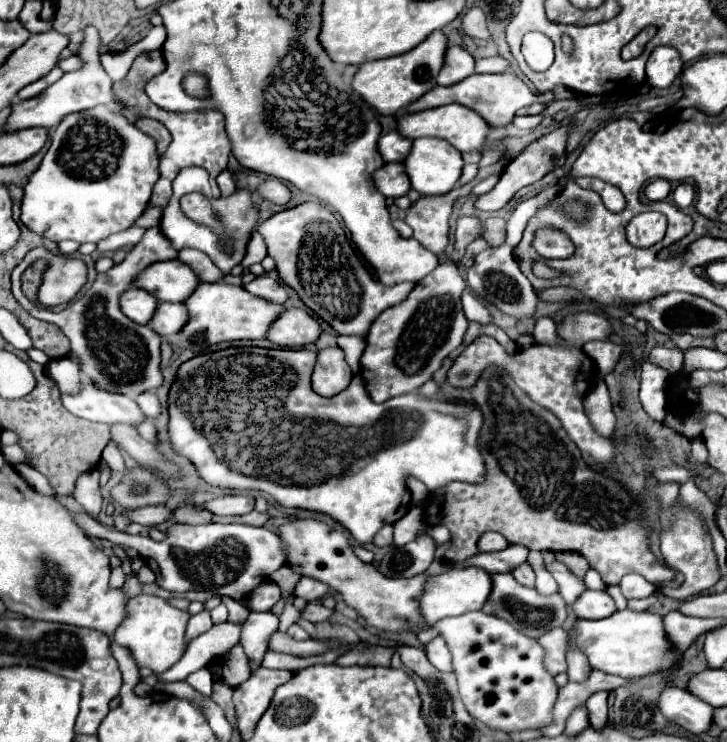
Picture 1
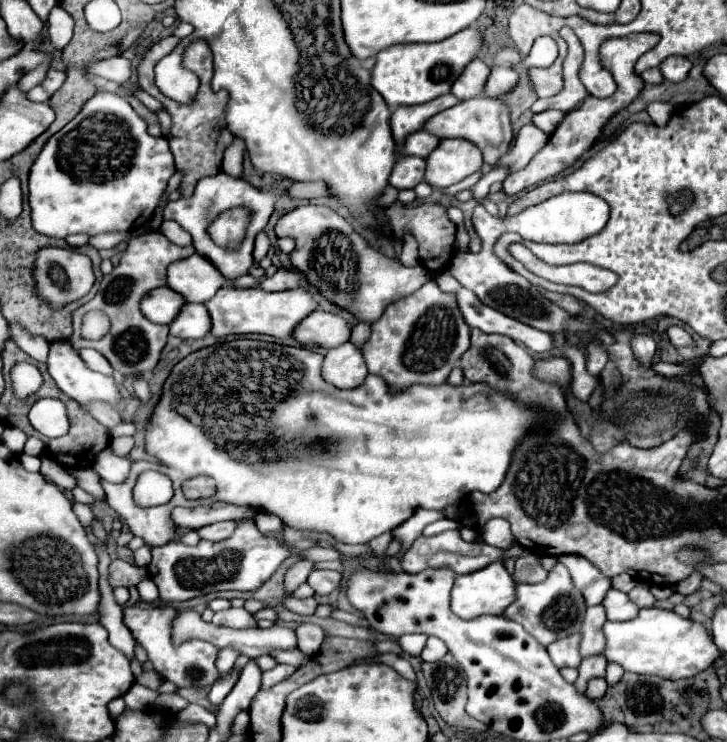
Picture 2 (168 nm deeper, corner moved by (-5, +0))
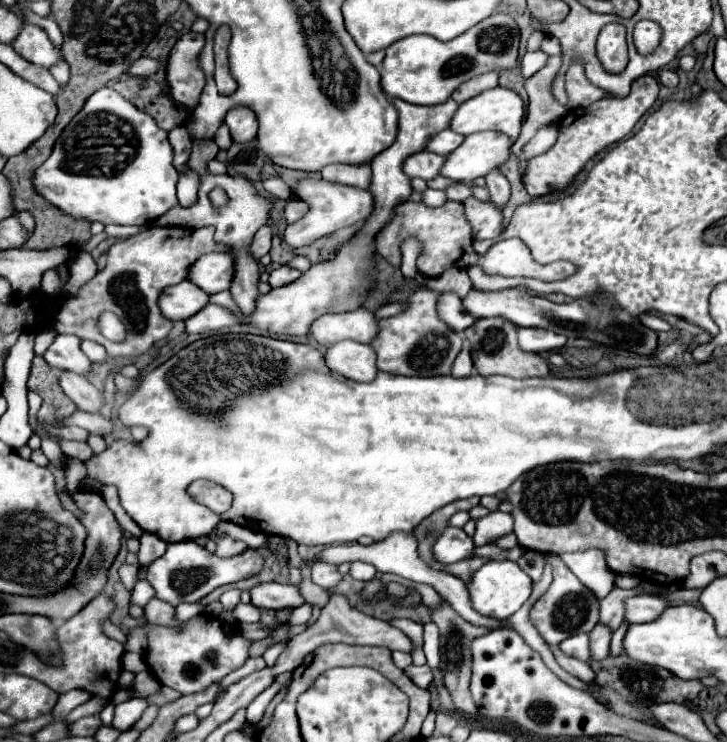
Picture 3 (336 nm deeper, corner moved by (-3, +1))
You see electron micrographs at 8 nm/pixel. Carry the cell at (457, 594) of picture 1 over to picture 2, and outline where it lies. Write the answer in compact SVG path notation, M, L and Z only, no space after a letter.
M495 562L489 564L487 568L455 578L455 586L451 590L451 612L463 620L481 614L503 614L505 606L509 606L509 602L513 600L515 600L515 580L501 562Z

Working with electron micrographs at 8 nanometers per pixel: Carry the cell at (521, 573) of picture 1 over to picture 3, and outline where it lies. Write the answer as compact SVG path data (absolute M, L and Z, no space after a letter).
M527 551L525 555L521 555L517 559L517 565L533 579L533 583L537 583L543 575L543 567L545 567L545 559L539 551Z

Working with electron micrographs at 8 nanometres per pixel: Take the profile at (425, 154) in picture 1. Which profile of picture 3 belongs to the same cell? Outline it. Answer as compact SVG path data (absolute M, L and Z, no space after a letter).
M481 131L465 137L453 153L447 155L441 175L455 181L473 181L499 169L511 157L513 141L503 133Z

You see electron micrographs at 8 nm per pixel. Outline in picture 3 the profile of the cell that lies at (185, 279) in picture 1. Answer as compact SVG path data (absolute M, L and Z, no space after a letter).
M209 253L189 267L189 279L205 293L213 295L231 287L235 263L229 253Z

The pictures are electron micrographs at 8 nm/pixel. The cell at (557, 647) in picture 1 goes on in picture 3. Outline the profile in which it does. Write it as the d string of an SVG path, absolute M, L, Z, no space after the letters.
M579 633L569 637L567 641L563 641L561 651L579 659L579 661L589 661L591 659L591 649L589 649L589 635L587 633Z

